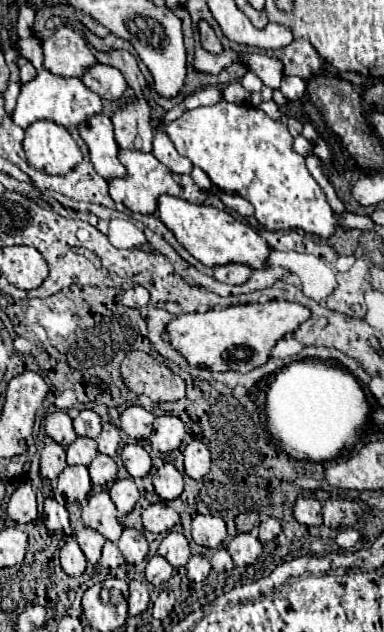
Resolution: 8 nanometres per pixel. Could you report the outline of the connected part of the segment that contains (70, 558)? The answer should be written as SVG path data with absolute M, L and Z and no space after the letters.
M67 540L59 554L61 554L61 568L63 568L69 576L79 576L79 574L83 574L85 566L87 566L87 560L85 560L83 550L79 548L77 540Z

